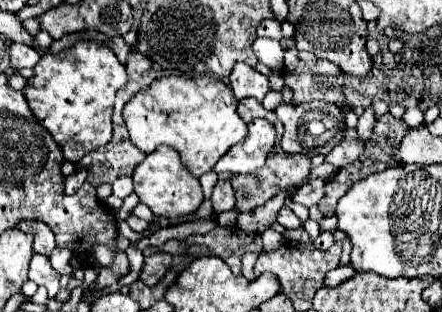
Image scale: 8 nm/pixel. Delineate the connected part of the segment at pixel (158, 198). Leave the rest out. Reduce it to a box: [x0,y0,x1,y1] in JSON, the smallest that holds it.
[133,145,203,219]

